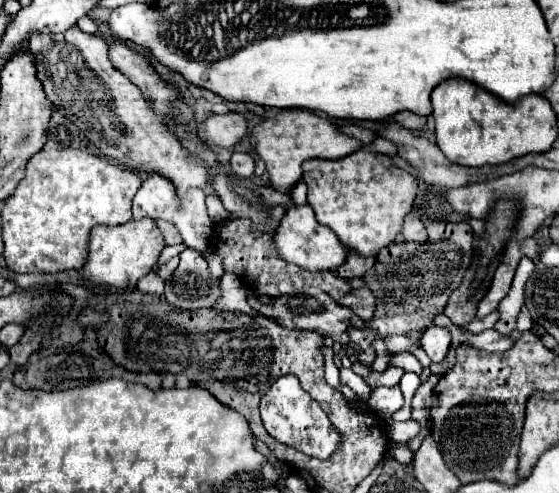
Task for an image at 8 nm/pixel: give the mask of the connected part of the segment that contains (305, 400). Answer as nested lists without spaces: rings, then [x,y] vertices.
[[[284,375],[274,382],[260,401],[260,415],[266,431],[276,441],[292,445],[306,455],[328,459],[342,445],[342,435],[334,429],[322,407],[298,385],[294,375]]]

